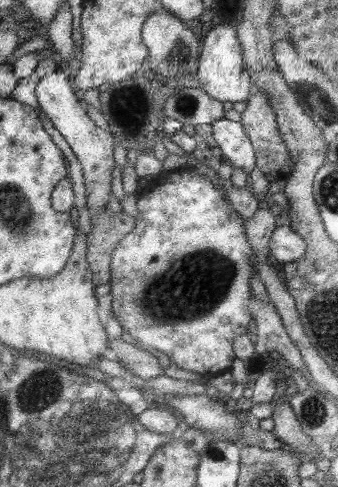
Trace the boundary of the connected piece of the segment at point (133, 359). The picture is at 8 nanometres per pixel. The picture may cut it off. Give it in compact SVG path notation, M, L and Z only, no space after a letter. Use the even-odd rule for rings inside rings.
M121 339L112 340L108 359L122 363L122 367L129 372L129 376L143 381L160 376L163 372L161 361L146 350L137 348Z

